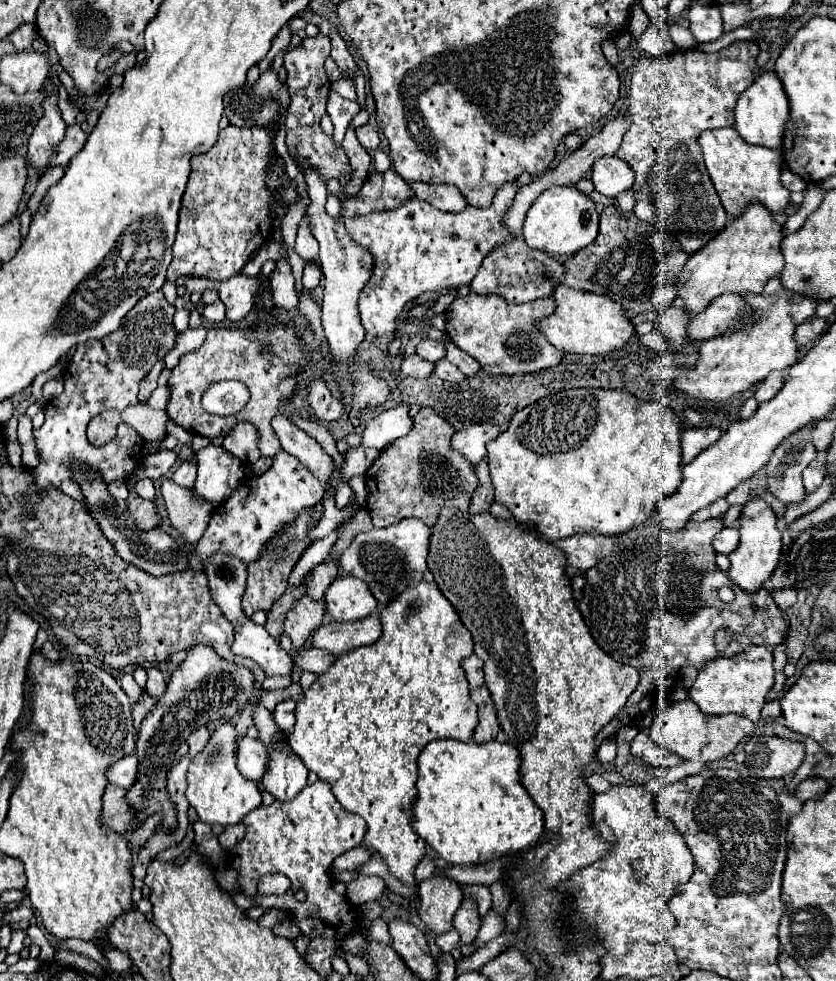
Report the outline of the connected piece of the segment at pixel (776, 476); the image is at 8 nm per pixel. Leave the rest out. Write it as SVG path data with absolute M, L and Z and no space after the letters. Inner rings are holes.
M807 424L807 428L787 436L773 452L769 464L763 468L769 492L785 504L801 502L807 494L801 482L801 472L815 460L817 454L811 440L811 430L813 426Z

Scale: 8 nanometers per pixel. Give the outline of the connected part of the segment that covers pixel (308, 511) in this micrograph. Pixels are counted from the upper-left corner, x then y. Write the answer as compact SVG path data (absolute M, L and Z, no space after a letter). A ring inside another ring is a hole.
M305 508L287 528L281 528L273 538L269 538L267 544L263 546L259 558L249 564L247 590L243 596L243 610L247 616L251 616L255 610L267 612L273 606L273 602L287 590L287 580L289 580L291 570L295 568L295 564L299 562L303 552L313 544L313 540L309 538L309 532L313 526L315 526L313 508Z

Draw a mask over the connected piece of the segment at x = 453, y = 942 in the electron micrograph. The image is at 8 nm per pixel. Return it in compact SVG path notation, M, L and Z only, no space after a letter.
M454 928L442 934L441 941L447 945L437 945L443 952L449 953L459 943L460 936Z

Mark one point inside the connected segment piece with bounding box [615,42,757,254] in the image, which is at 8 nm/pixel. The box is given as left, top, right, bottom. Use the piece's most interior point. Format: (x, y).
(673, 99)

